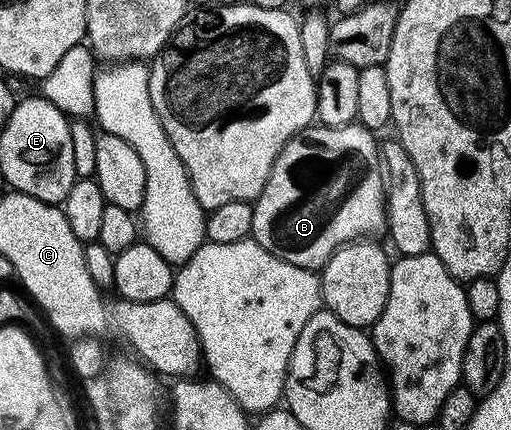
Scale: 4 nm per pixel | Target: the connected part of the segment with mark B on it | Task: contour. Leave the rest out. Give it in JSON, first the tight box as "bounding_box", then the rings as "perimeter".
{"bounding_box":[251,123,385,271],"perimeter":[[[352,123],[349,125],[342,125],[341,127],[329,127],[328,125],[316,124],[314,127],[308,128],[306,131],[299,134],[298,137],[291,138],[290,143],[279,152],[277,155],[277,159],[273,163],[273,167],[269,171],[269,179],[265,183],[265,187],[261,191],[261,195],[259,198],[253,203],[253,227],[251,228],[251,237],[254,241],[256,241],[261,247],[265,247],[265,251],[269,251],[273,255],[277,255],[281,259],[285,259],[285,263],[293,263],[297,267],[305,267],[306,269],[310,269],[312,271],[322,270],[323,264],[330,259],[330,257],[335,254],[337,249],[340,249],[341,246],[347,244],[349,241],[353,241],[356,239],[366,238],[368,235],[375,235],[375,232],[382,230],[385,225],[385,170],[383,168],[383,162],[381,160],[381,145],[377,140],[375,142],[376,134],[372,132],[372,130],[367,129],[364,125],[360,125],[358,123]]]}

